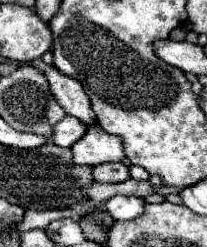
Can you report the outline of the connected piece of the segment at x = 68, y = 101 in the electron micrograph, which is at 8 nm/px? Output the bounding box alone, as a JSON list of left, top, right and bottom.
[32,59,96,125]

